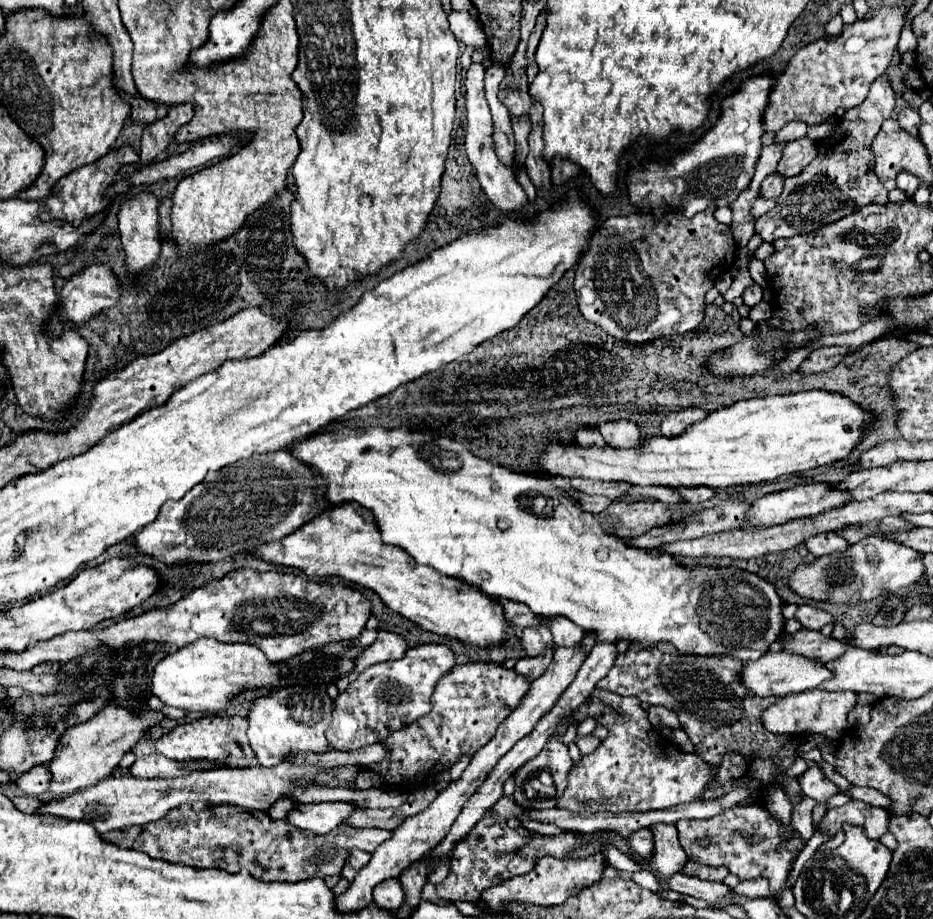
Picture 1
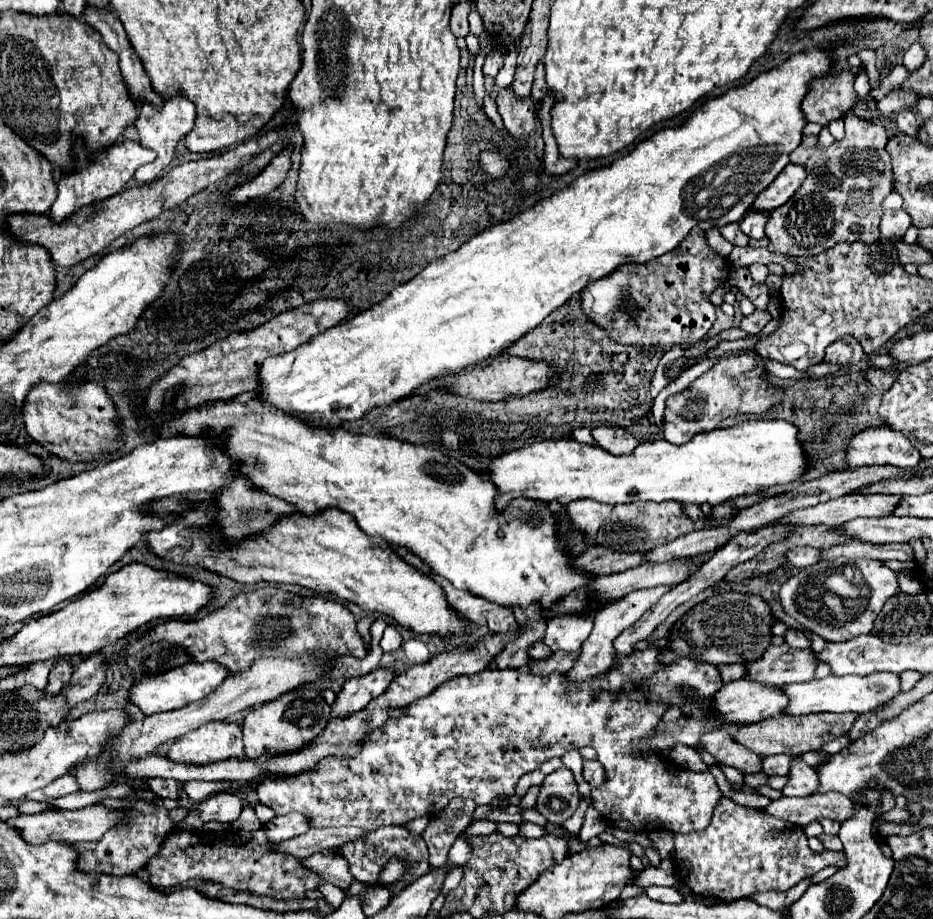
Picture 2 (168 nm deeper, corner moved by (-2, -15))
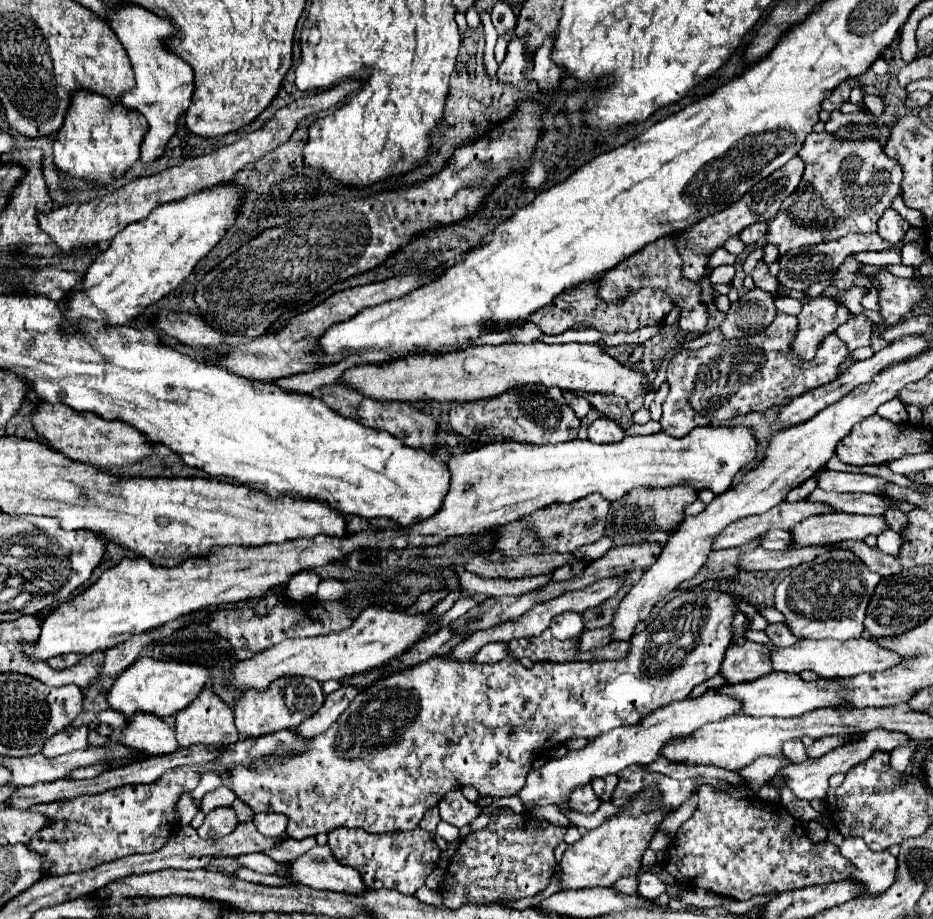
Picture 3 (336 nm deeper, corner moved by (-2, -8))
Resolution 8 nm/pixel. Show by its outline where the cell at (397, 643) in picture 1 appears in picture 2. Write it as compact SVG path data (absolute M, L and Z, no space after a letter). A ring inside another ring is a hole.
M375 669L367 675L347 679L331 707L331 717L343 719L343 717L349 717L351 713L361 711L363 707L367 707L369 701L381 695L391 681L393 681L391 669Z

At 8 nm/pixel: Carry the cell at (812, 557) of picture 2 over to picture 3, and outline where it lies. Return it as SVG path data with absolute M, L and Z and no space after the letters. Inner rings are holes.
M773 530L761 536L761 546L767 550L785 550L793 544L793 534L787 530Z

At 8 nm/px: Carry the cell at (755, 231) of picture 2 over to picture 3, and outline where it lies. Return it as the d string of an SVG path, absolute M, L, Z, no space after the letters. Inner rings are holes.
M751 224L749 228L745 228L745 232L739 232L739 238L745 244L755 244L765 236L765 232L767 232L767 224Z

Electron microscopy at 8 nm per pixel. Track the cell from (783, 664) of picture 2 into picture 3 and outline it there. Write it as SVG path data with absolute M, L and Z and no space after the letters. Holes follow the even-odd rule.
M747 642L743 646L729 646L725 660L721 664L721 674L725 676L725 680L729 684L735 684L745 680L755 680L773 672L765 648L767 646L755 642Z

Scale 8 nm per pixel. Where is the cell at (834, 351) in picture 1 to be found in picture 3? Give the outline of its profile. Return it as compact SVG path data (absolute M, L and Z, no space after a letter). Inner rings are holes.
M857 314L849 322L841 324L841 328L835 330L835 334L845 342L845 346L853 352L861 346L869 346L869 336L871 336L871 320Z

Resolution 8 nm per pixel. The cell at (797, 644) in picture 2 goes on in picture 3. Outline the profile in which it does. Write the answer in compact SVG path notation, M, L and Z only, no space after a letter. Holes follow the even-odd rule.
M769 624L765 628L765 634L771 638L771 644L777 644L777 646L789 646L789 644L795 644L797 640L797 636L789 632L787 624Z

